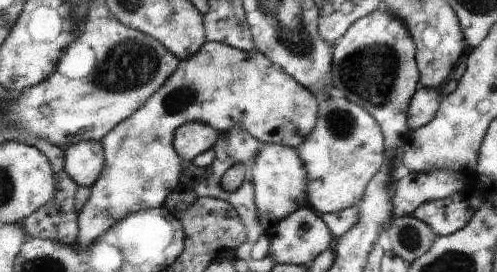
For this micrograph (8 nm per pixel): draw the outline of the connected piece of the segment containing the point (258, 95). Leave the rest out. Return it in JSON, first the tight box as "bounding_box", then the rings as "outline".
{"bounding_box":[76,41,319,249],"outline":[[[207,41],[201,50],[190,59],[180,61],[172,74],[172,84],[144,103],[134,114],[124,119],[120,128],[114,127],[108,136],[101,140],[106,150],[106,166],[98,182],[90,187],[87,203],[77,213],[79,233],[76,246],[86,249],[119,220],[132,213],[162,207],[171,192],[181,187],[182,158],[175,151],[173,143],[175,132],[180,126],[191,122],[203,122],[214,127],[220,135],[232,127],[242,127],[246,132],[264,143],[276,143],[282,146],[299,148],[317,126],[319,99],[299,81],[278,69],[272,60],[260,51],[243,51],[232,45]]]}

